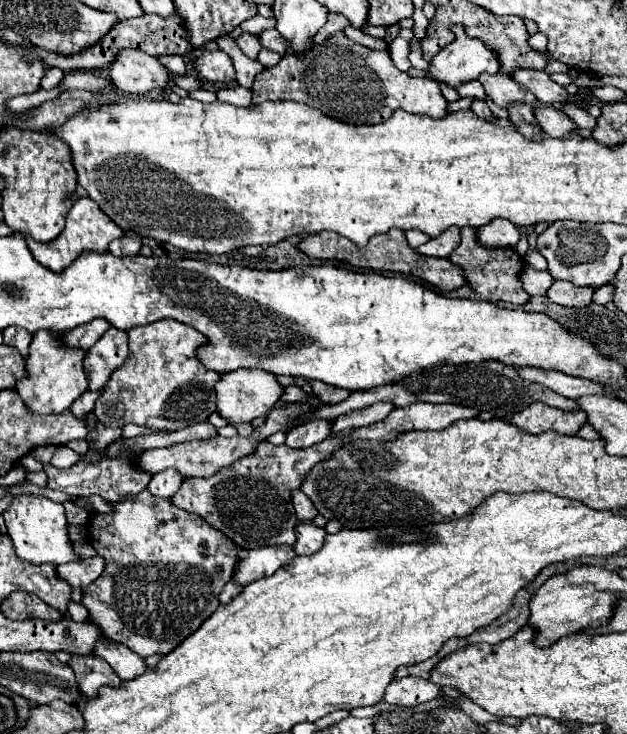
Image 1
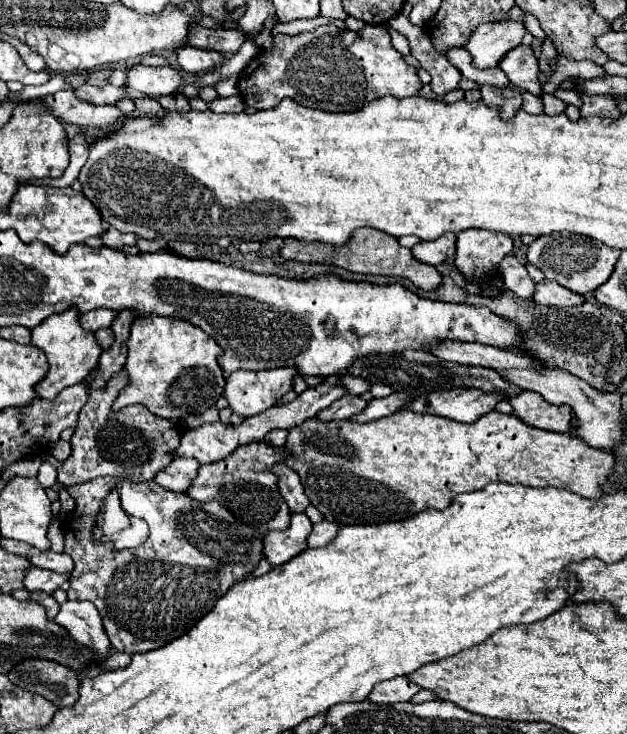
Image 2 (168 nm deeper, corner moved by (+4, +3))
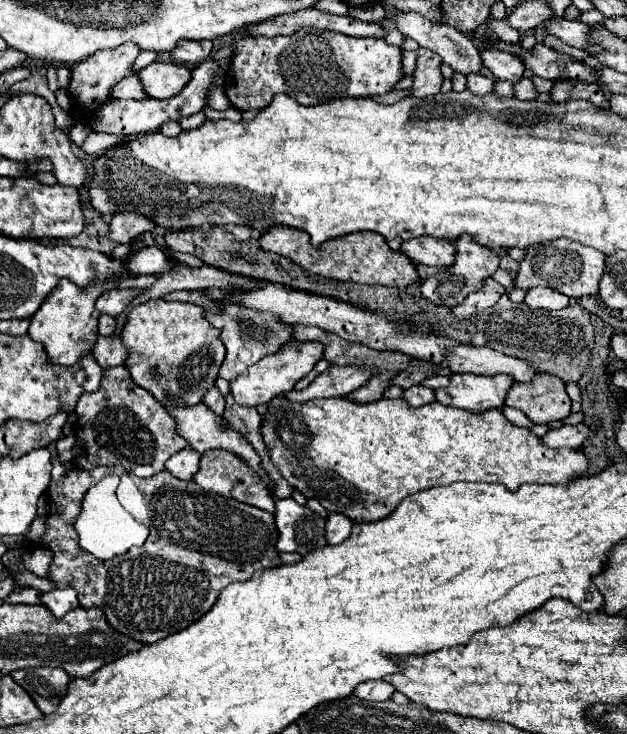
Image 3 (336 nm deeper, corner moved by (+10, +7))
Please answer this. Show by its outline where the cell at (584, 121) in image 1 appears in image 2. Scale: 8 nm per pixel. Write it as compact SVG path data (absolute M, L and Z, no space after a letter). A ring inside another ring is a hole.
M544 94L542 102L544 102L544 112L546 114L562 114L566 110L566 106L568 106L560 98L556 98L554 94Z

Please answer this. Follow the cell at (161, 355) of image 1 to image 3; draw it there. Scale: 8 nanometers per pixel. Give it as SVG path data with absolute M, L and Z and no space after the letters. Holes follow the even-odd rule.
M162 298L134 306L128 312L120 338L130 350L126 366L132 380L152 392L156 400L166 402L170 394L184 406L202 402L206 390L216 384L218 370L226 354L220 330L206 320L200 306L188 302L168 302ZM152 366L156 366L156 372L152 372Z

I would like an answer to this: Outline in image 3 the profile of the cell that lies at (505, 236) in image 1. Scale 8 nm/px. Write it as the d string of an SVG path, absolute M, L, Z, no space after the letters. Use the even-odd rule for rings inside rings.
M462 236L456 242L456 250L458 250L458 254L456 254L454 266L446 268L446 270L440 270L436 276L426 278L422 282L422 286L420 286L422 296L426 300L430 300L432 304L436 304L436 306L444 304L444 306L452 308L452 306L462 304L468 294L478 292L484 286L486 278L490 278L498 270L498 256L496 256L496 252L492 252L490 248L482 248L482 246L472 244L472 240L468 240L468 236Z

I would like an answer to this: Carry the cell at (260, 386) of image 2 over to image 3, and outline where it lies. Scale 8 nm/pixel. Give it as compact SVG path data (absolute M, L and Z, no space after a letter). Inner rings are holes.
M290 342L284 344L276 354L264 356L260 362L256 362L248 372L240 374L236 380L230 382L230 392L234 400L240 406L258 406L266 404L274 396L286 394L294 388L298 380L302 380L324 356L324 346L320 342Z

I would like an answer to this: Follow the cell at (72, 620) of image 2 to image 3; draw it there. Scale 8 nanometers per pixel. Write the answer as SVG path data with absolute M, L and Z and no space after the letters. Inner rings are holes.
M54 588L50 592L42 592L40 594L40 602L42 606L46 606L56 618L62 618L68 610L78 606L78 598L76 598L76 590L74 588Z

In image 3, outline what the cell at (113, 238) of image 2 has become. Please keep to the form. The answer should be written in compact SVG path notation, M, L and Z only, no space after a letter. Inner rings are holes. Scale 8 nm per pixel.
M118 212L110 222L110 238L120 244L130 244L138 234L156 230L156 224L136 212Z

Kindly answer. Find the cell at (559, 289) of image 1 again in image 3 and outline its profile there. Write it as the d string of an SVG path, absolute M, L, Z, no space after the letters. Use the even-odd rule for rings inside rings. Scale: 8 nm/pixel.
M540 286L540 288L532 288L526 292L526 300L524 300L530 308L540 308L540 310L562 310L570 304L570 298L566 298L564 294L548 288L548 286Z

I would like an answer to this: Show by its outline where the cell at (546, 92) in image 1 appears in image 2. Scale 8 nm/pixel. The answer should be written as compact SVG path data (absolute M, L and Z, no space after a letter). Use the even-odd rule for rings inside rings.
M520 44L514 50L510 50L502 58L498 68L508 76L508 80L516 88L532 92L534 96L542 96L542 84L538 80L538 74L540 74L538 60L536 60L536 56L534 56L530 46Z

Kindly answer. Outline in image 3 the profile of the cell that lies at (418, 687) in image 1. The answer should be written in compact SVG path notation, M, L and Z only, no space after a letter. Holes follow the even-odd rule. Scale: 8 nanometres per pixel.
M368 680L364 684L358 684L354 690L354 696L366 702L384 702L390 700L394 688L384 680Z

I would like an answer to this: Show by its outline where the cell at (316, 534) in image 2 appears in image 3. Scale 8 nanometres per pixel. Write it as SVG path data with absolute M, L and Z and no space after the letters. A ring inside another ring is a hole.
M328 514L328 524L326 524L326 540L328 544L340 544L350 536L352 530L352 520L342 514Z

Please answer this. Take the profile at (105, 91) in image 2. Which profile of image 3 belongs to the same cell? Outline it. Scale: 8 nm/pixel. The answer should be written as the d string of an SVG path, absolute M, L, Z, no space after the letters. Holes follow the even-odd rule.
M130 76L128 80L122 80L114 92L112 92L112 98L132 98L132 100L146 100L148 94L144 92L138 76Z

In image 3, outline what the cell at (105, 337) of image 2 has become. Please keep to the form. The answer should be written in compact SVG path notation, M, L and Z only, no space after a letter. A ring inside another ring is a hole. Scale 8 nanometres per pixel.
M102 314L100 316L100 324L98 324L98 334L102 336L112 336L116 330L116 318L108 316L108 314Z

